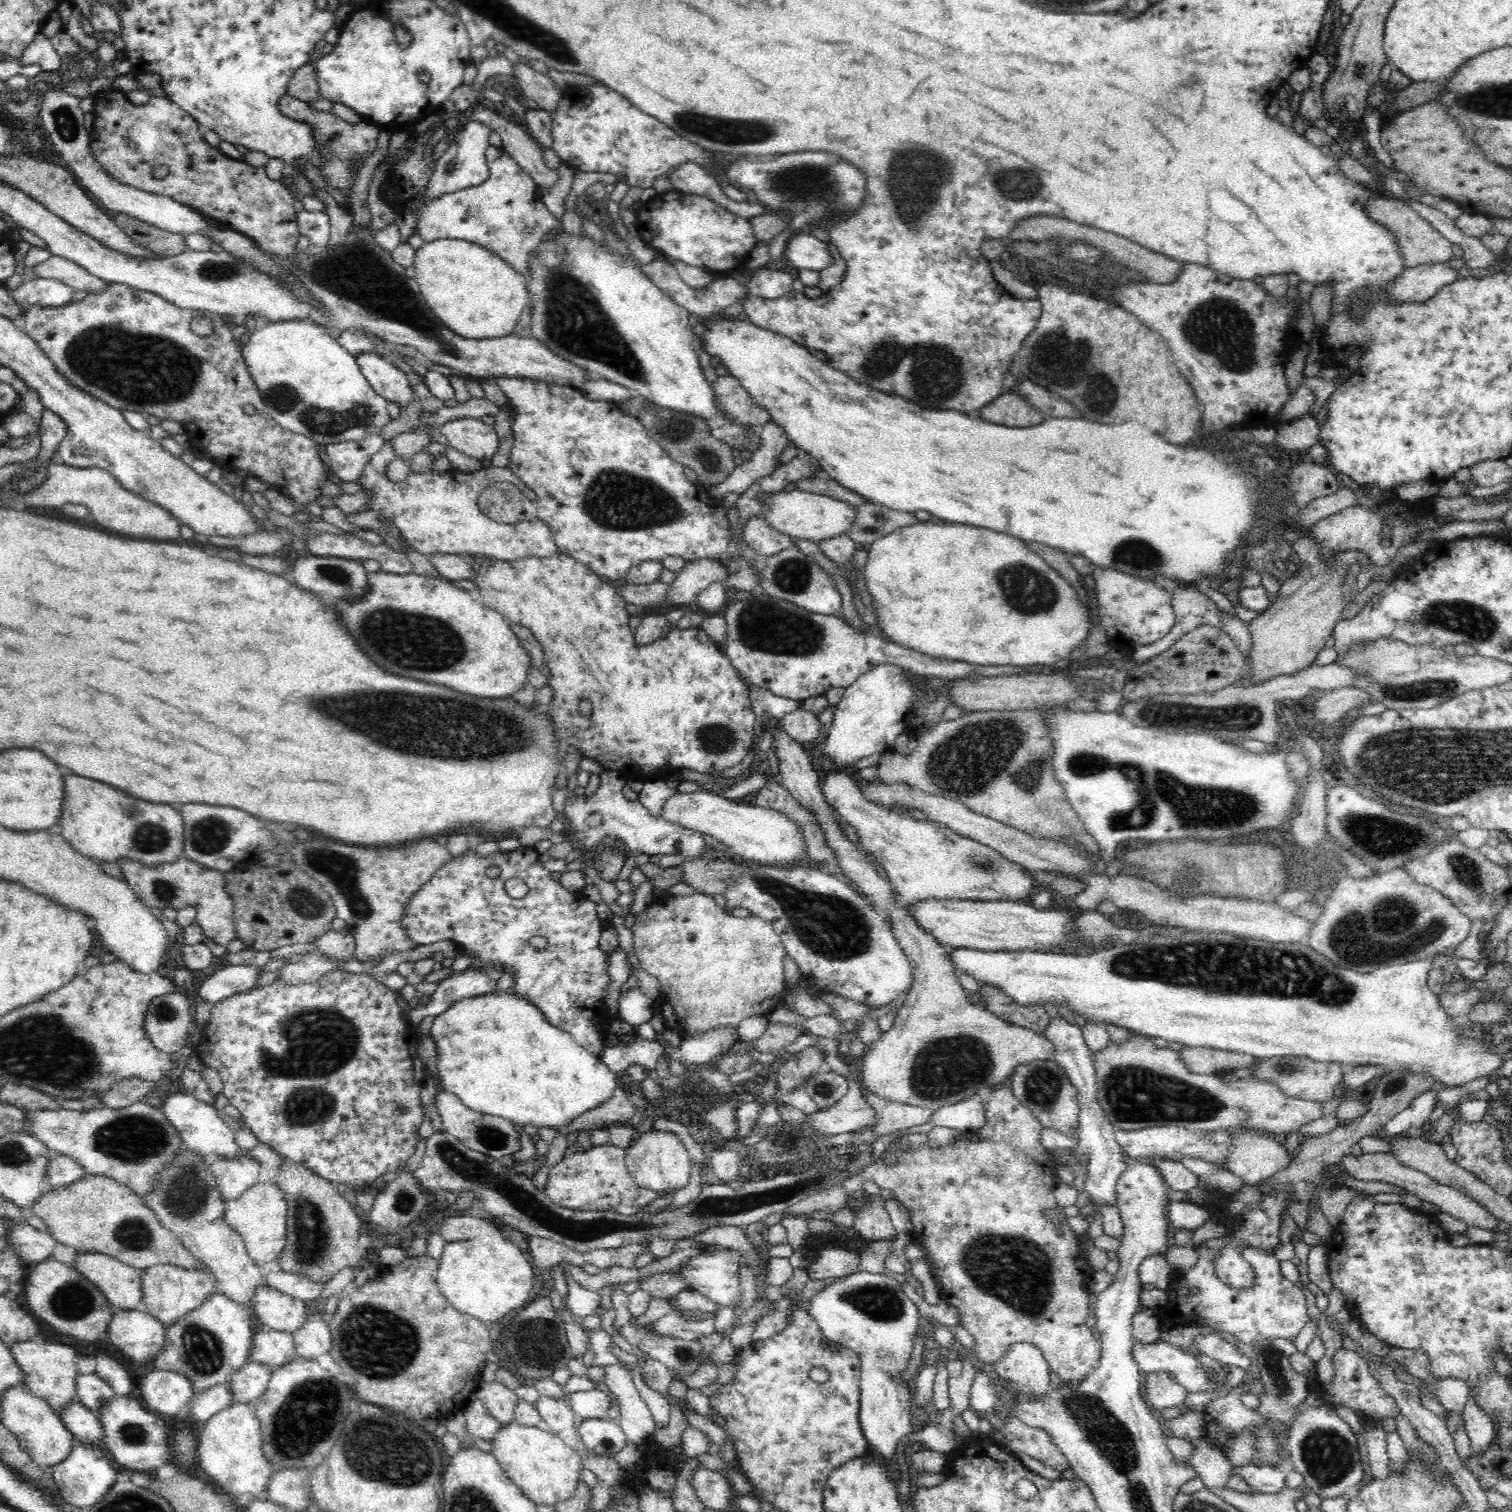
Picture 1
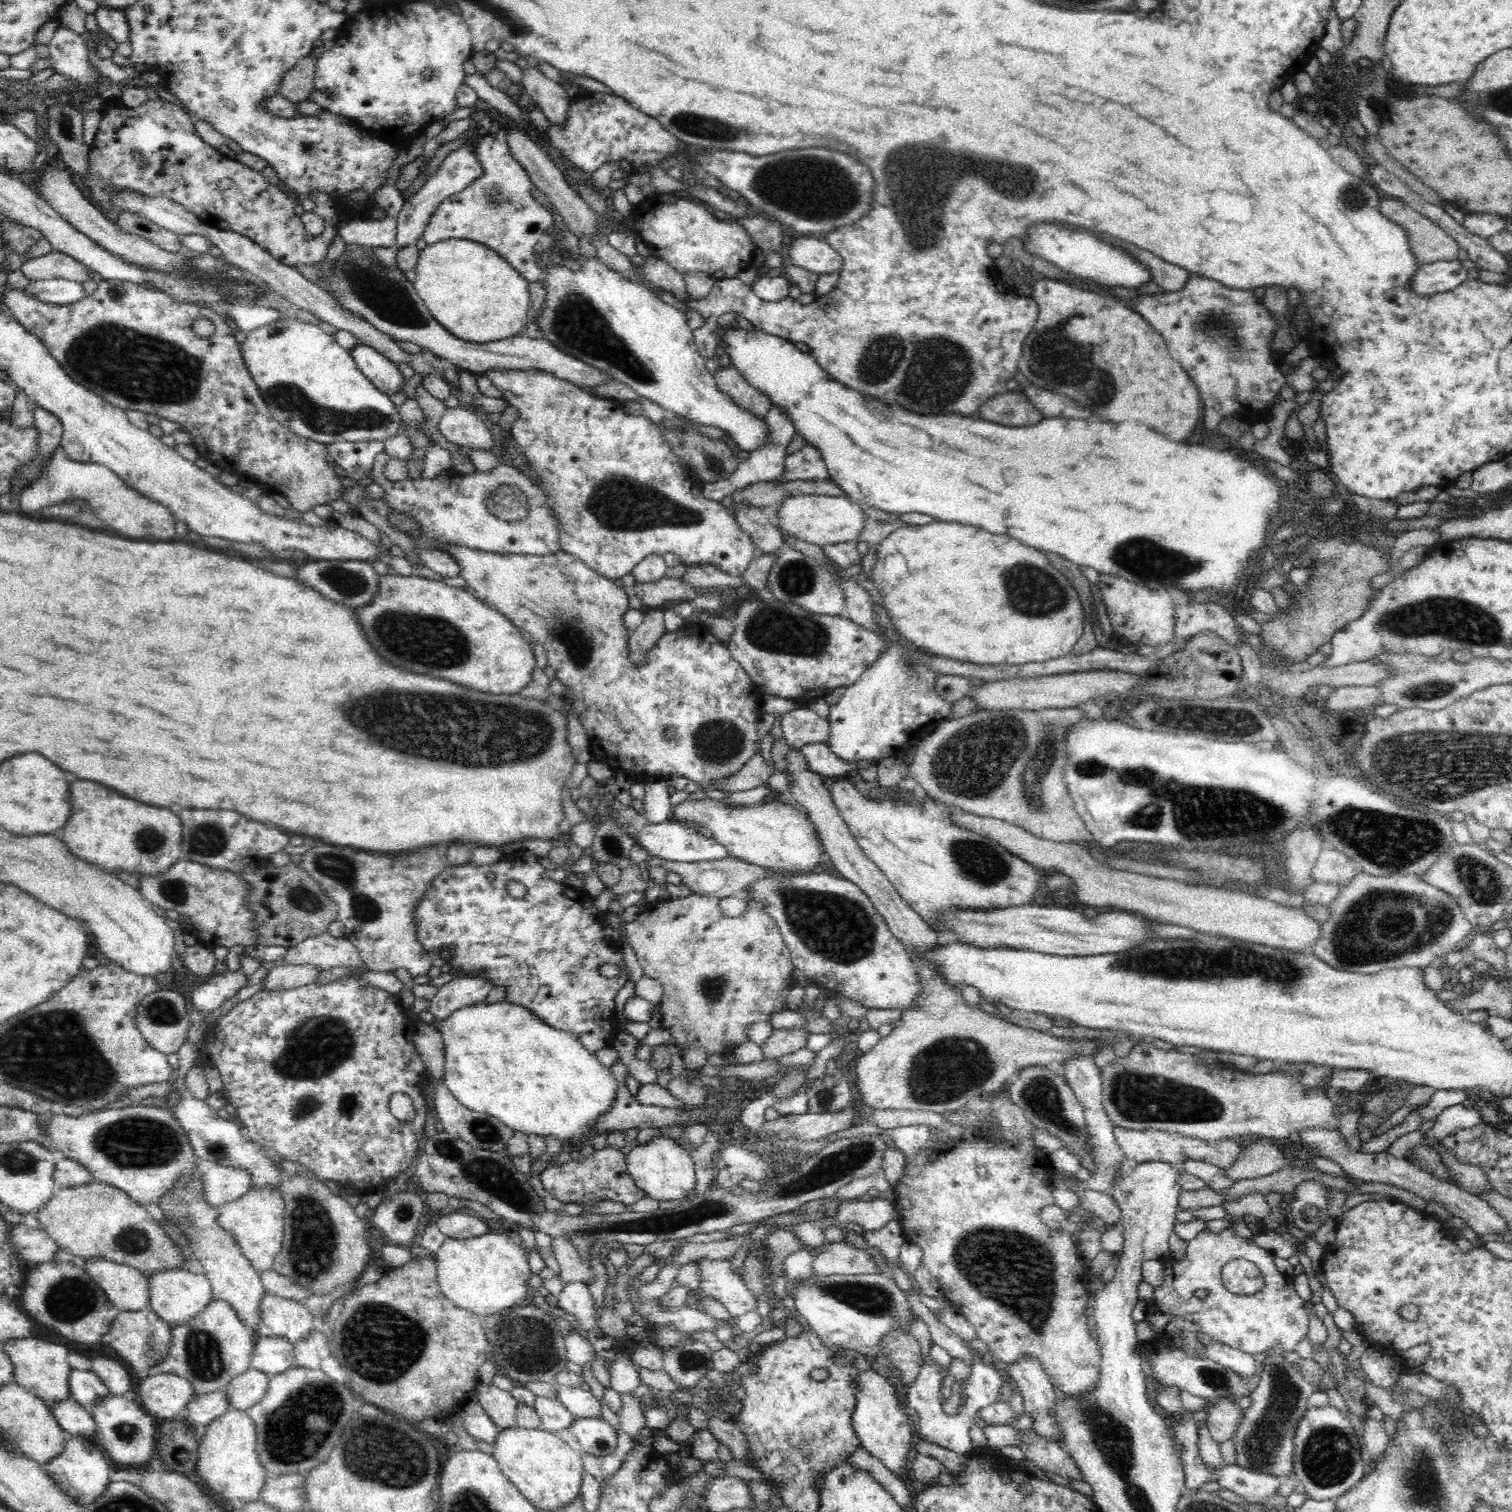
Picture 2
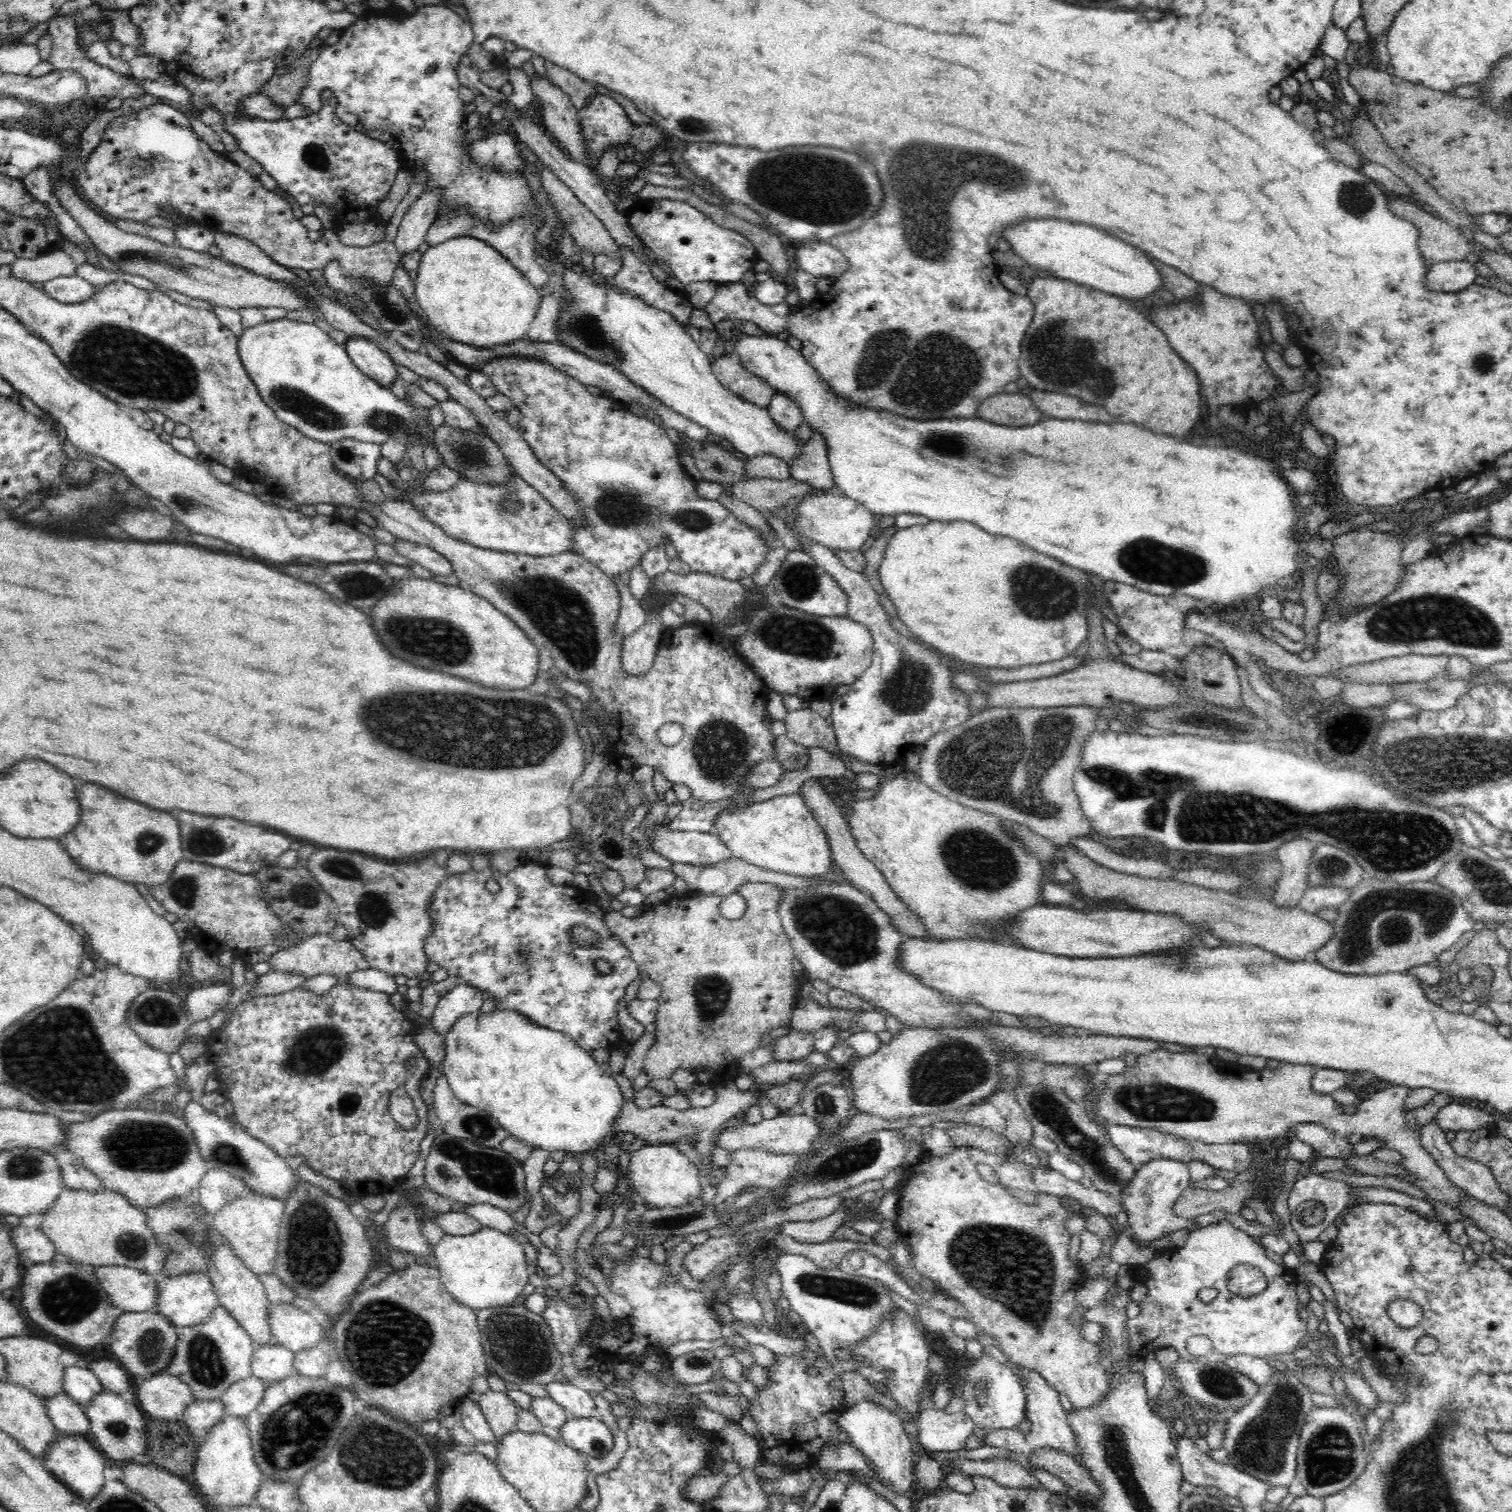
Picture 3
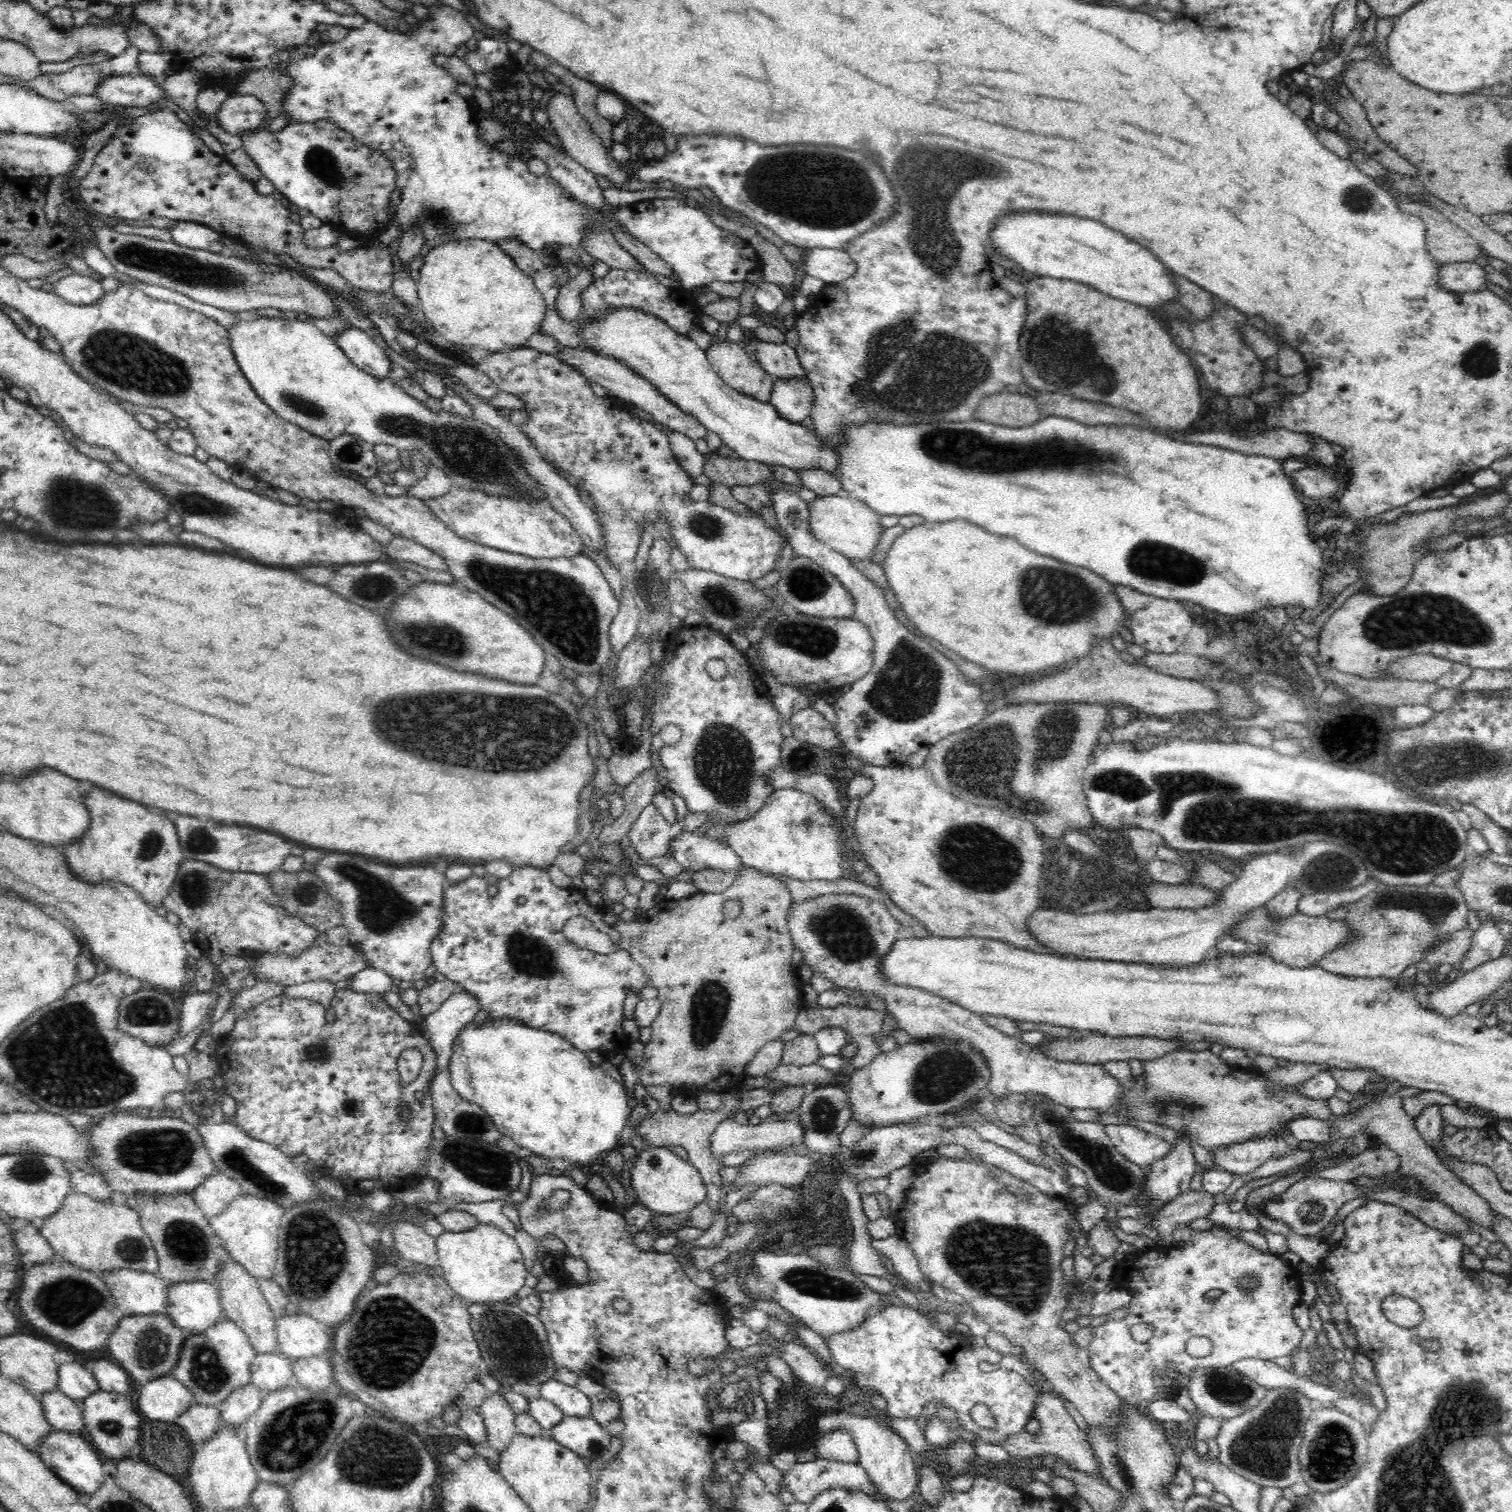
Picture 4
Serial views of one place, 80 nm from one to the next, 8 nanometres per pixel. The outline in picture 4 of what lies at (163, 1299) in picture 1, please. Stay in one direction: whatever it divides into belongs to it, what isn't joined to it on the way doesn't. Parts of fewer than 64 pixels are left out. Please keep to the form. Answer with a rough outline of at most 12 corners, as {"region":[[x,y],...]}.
{"region":[[170,1284],[166,1309],[186,1336],[224,1317],[218,1288]]}

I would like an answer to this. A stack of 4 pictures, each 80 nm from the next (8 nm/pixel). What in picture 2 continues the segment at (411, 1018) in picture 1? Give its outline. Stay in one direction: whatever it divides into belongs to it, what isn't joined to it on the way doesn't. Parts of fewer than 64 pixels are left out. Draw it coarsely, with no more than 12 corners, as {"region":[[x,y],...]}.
{"region":[[460,975],[438,988],[428,1006],[436,1022],[485,1002],[493,984]]}

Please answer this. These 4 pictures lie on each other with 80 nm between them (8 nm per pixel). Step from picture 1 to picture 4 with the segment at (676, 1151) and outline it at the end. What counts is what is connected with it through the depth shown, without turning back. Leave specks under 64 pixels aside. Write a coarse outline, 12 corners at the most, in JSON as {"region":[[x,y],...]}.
{"region":[[667,1147],[631,1168],[638,1202],[684,1214],[707,1198],[700,1171]]}

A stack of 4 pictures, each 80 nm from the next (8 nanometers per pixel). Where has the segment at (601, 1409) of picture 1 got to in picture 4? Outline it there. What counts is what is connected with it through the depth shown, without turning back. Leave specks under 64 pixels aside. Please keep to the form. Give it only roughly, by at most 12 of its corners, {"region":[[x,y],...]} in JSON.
{"region":[[556,1378],[540,1387],[541,1397],[566,1416],[588,1417],[592,1401]]}

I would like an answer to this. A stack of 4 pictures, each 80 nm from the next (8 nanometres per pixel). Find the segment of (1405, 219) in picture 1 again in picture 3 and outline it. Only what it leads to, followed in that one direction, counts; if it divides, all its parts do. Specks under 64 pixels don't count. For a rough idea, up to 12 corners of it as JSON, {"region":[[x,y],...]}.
{"region":[[1401,198],[1389,200],[1397,217],[1418,229],[1425,262],[1464,261],[1470,239],[1442,217]]}

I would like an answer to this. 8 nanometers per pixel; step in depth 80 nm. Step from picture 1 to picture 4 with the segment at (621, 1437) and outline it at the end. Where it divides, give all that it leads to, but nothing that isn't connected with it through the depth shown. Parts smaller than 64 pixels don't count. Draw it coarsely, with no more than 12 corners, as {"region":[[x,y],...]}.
{"region":[[591,1416],[563,1419],[550,1437],[586,1460],[607,1454],[611,1434]]}

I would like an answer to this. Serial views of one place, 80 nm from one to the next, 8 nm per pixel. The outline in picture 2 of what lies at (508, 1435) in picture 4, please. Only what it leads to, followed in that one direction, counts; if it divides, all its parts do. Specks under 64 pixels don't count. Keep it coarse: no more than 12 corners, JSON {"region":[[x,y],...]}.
{"region":[[478,1385],[475,1395],[497,1430],[517,1426],[508,1390]]}

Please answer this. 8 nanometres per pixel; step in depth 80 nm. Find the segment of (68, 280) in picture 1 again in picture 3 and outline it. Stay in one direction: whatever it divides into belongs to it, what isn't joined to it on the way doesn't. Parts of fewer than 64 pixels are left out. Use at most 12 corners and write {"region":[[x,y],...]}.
{"region":[[56,248],[16,258],[11,274],[28,282],[76,276],[76,264]]}

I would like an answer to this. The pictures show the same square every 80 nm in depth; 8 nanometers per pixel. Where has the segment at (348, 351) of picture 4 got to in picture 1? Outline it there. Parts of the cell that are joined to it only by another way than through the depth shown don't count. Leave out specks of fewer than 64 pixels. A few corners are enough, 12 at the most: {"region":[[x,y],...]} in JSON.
{"region":[[375,352],[356,357],[377,394],[403,407],[411,376]]}

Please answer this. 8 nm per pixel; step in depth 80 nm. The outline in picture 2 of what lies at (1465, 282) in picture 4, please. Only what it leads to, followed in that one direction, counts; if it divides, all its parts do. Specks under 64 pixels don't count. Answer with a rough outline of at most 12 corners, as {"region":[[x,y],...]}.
{"region":[[1458,259],[1419,268],[1411,290],[1419,296],[1454,291],[1467,281]]}

